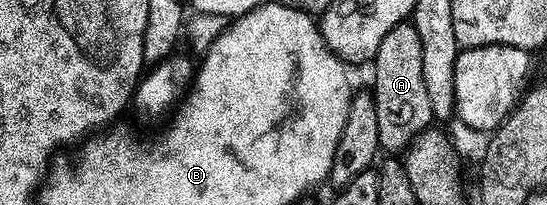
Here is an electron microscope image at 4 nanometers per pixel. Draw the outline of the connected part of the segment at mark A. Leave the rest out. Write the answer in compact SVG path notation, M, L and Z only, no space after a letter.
M413 23L397 24L395 28L388 30L388 34L384 34L384 42L380 42L380 50L374 55L372 67L378 146L383 153L398 154L409 148L413 140L419 139L425 133L422 131L429 126L430 120L435 119L434 108L424 86L420 36L416 34Z

